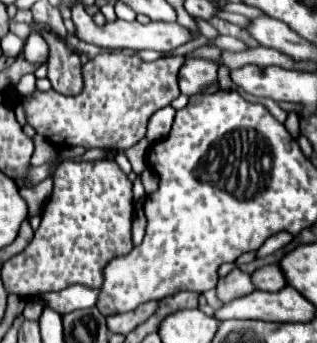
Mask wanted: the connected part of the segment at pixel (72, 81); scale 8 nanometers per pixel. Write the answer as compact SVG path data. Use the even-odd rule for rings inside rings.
M37 24L41 26L41 36L45 36L47 44L49 44L49 82L53 86L53 90L61 92L61 94L77 94L83 88L83 78L81 78L81 62L79 56L75 52L71 52L61 38L45 24Z

